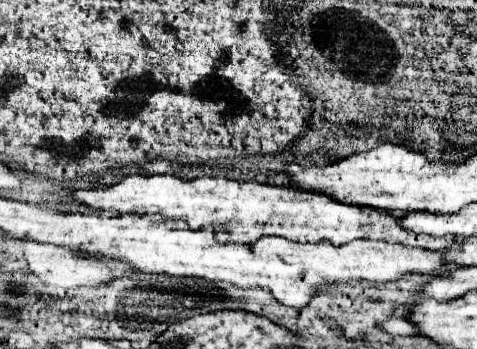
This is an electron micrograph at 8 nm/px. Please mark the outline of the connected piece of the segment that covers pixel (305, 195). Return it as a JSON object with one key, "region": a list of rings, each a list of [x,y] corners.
{"region":[[[128,175],[118,185],[94,191],[74,191],[74,197],[106,215],[126,215],[138,209],[140,215],[162,215],[166,219],[182,219],[192,229],[216,225],[220,241],[228,243],[254,243],[260,237],[276,235],[300,243],[328,241],[332,245],[346,245],[354,239],[374,239],[392,245],[420,247],[420,249],[452,249],[456,237],[430,237],[406,231],[396,213],[378,211],[372,207],[340,203],[330,195],[302,191],[296,187],[276,187],[256,181],[234,181],[226,177],[198,177],[184,181],[172,175]]]}

